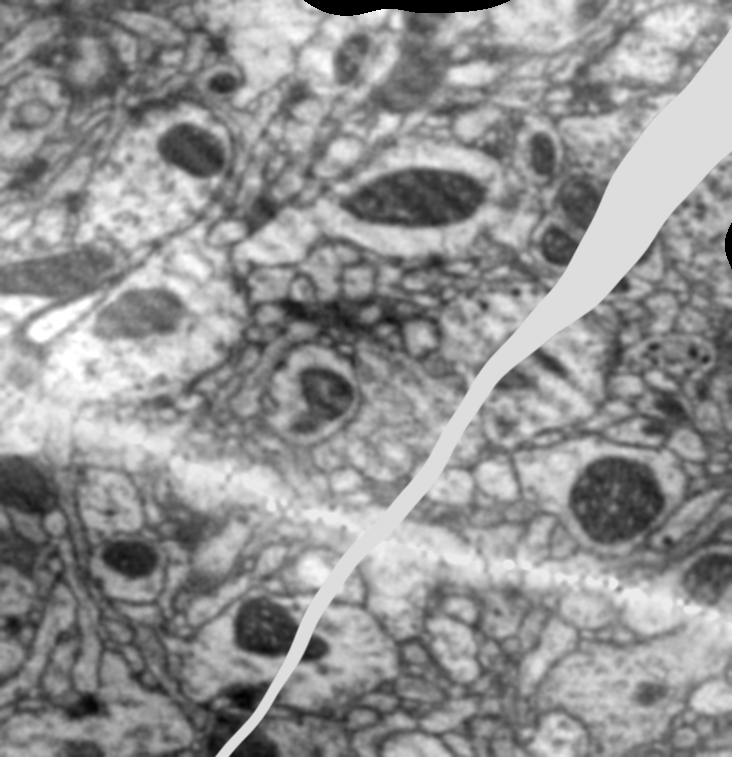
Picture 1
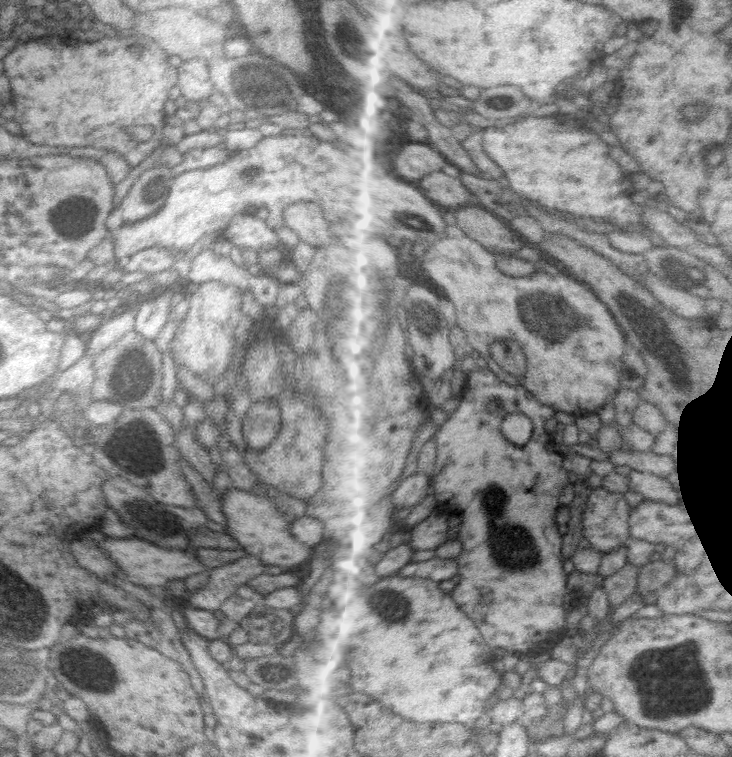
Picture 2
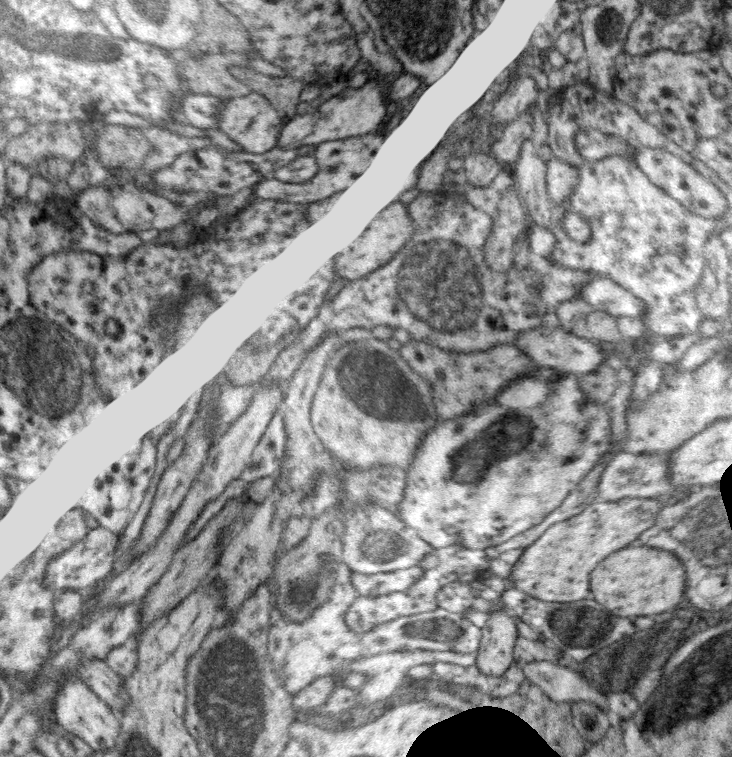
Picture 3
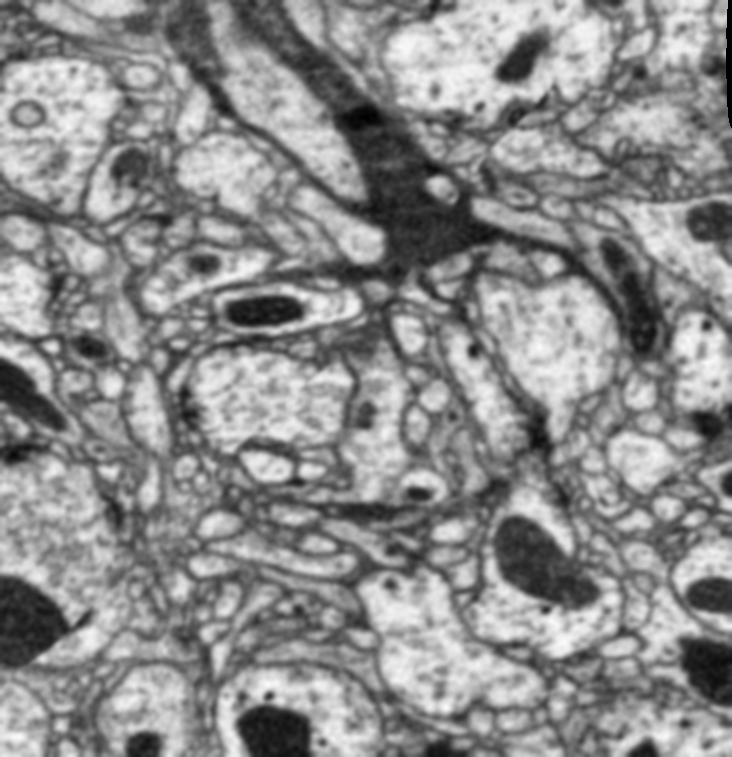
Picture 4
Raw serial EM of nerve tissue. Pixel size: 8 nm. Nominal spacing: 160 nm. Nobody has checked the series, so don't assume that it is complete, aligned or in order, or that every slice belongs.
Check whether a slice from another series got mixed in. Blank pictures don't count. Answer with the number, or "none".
3

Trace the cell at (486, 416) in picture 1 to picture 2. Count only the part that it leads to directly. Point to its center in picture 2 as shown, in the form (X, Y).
(207, 333)

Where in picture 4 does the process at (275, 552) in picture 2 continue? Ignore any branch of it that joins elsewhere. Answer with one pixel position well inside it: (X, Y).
(269, 468)

